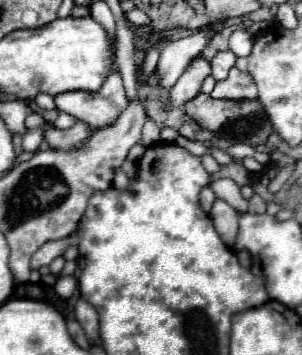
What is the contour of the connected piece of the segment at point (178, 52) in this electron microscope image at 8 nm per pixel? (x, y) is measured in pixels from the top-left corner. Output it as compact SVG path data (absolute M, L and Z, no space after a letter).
M200 31L192 37L166 43L164 49L162 49L160 61L158 61L158 69L160 69L160 75L162 75L160 85L172 87L176 83L176 79L182 75L188 61L202 53L202 49L206 47L208 37L212 37L212 35L214 35L214 31L210 31L210 33Z

